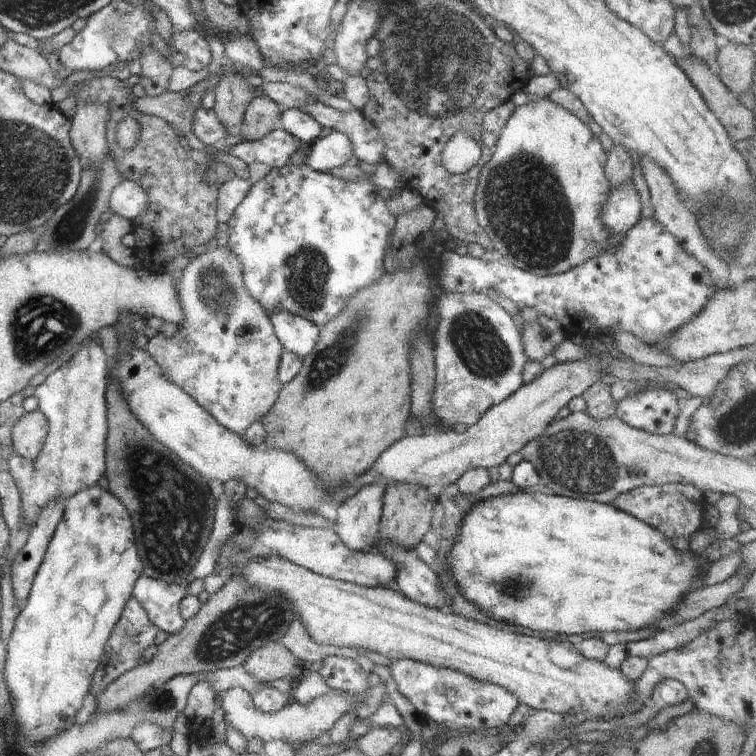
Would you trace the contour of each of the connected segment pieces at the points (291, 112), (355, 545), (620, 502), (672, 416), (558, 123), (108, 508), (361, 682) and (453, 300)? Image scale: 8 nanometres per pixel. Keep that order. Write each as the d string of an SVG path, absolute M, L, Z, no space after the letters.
M285 109L281 116L280 128L295 136L307 147L316 141L322 132L321 124L302 109Z
M374 480L358 488L358 492L344 499L338 506L337 518L332 530L346 546L350 547L350 550L368 551L373 543L378 543L385 487L384 481Z
M668 483L662 486L640 486L618 494L612 502L614 508L622 510L634 518L649 524L658 530L666 538L676 538L677 536L692 537L694 532L703 528L702 513L706 505L705 496L700 489L691 484Z
M665 388L646 390L616 403L615 418L628 426L640 428L650 434L670 434L677 416L681 413L682 403L674 392Z
M548 96L531 98L523 105L516 105L498 135L495 149L480 170L473 207L497 257L536 276L546 276L566 272L596 257L601 250L612 248L610 234L602 228L600 220L610 193L604 172L608 156L587 124Z
M99 485L84 488L65 502L61 522L52 535L30 594L22 604L12 634L6 641L4 680L10 692L14 720L34 748L70 728L78 711L88 702L92 677L102 660L105 644L132 597L136 580L143 574L132 530L126 507Z
M331 651L323 659L319 673L330 688L341 690L344 694L362 694L369 688L368 672L365 672L354 659L336 656Z
M445 293L434 298L433 312L440 317L434 332L435 423L473 425L495 404L525 384L522 370L528 362L516 318L487 293Z

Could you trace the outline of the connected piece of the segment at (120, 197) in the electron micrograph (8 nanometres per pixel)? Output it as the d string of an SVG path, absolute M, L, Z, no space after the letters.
M126 179L112 190L108 206L114 215L123 216L130 221L138 220L146 212L148 194L140 184Z

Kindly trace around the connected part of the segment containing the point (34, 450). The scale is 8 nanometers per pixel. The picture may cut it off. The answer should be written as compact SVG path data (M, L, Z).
M40 410L25 412L11 430L12 444L16 453L34 462L42 450L48 429L48 420Z

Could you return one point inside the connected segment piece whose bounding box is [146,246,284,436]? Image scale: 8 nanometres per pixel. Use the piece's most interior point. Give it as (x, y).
(225, 355)

